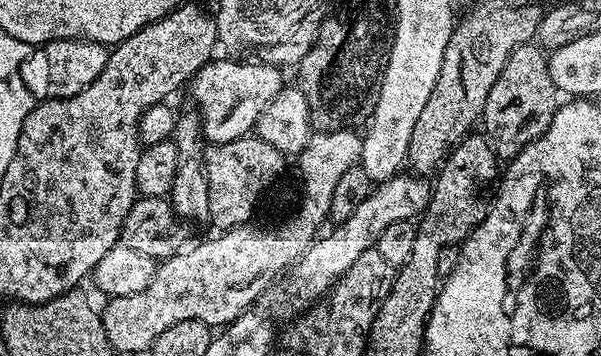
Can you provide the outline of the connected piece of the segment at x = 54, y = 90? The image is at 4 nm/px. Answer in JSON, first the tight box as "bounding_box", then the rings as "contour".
{"bounding_box":[21,38,111,99],"contour":[[[60,38],[36,47],[27,60],[21,65],[23,84],[33,93],[34,99],[66,98],[75,96],[75,92],[83,92],[103,68],[107,68],[107,60],[111,53],[110,47],[101,42],[86,42],[76,38]]]}

